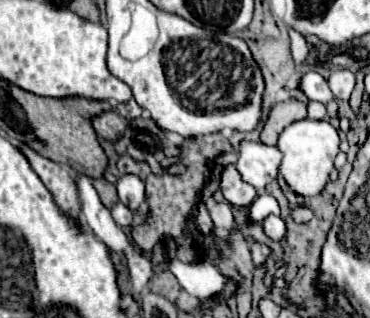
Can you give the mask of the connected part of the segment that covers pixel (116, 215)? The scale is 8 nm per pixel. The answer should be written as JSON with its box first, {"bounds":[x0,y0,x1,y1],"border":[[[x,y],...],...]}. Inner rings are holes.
{"bounds":[112,202,134,226],"border":[[[118,202],[114,208],[112,208],[112,218],[116,220],[118,226],[130,226],[132,220],[134,220],[134,214],[128,210],[128,206],[124,206],[122,202]]]}

